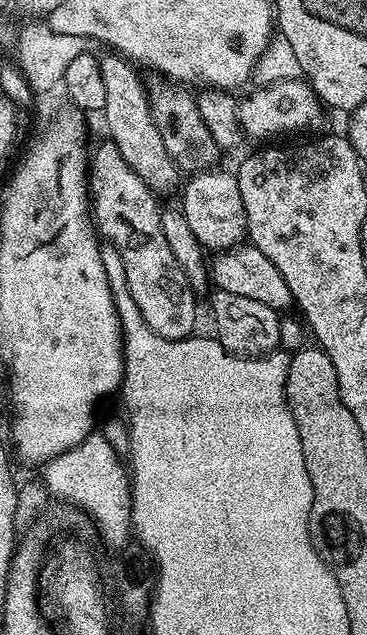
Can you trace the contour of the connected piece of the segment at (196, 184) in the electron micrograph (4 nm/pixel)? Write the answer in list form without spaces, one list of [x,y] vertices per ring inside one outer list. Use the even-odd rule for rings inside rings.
[[[211,169],[208,171],[199,171],[191,174],[190,179],[181,188],[182,203],[180,210],[184,217],[187,218],[188,226],[192,229],[192,233],[199,240],[202,246],[211,252],[227,251],[230,247],[239,246],[247,238],[246,214],[244,213],[244,197],[240,197],[240,185],[238,184],[237,174],[233,170],[218,171],[219,169]]]

